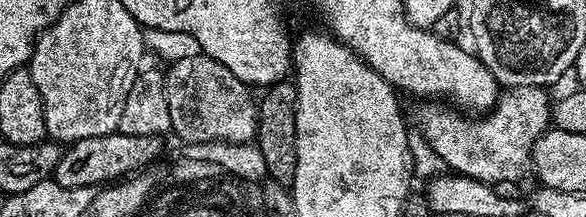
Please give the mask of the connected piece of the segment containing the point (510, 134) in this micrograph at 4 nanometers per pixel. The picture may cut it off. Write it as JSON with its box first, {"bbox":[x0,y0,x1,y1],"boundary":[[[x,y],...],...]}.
{"bbox":[416,87,551,185],"boundary":[[[515,87],[498,94],[497,103],[480,117],[470,117],[441,101],[425,101],[417,111],[416,126],[425,140],[439,153],[442,164],[458,175],[470,175],[490,185],[499,181],[524,180],[533,158],[533,146],[542,133],[551,127],[550,92],[543,87]]]}

